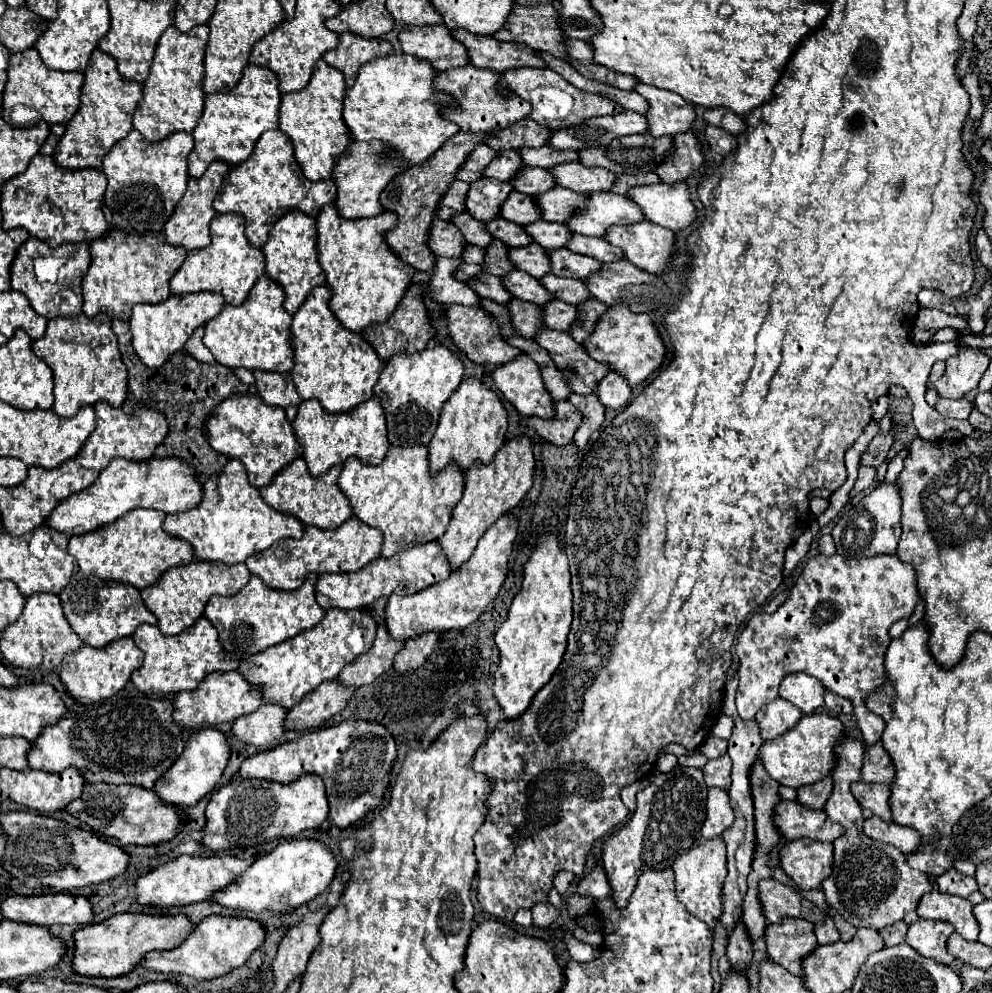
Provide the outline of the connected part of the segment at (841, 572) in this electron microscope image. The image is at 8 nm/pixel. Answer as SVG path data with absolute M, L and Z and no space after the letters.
M820 554L820 556L810 558L810 560L806 562L806 566L804 566L800 578L796 580L796 584L794 584L794 588L792 588L788 600L786 600L774 614L766 614L766 612L754 614L754 616L748 620L748 624L746 624L746 628L742 630L742 634L738 636L736 654L738 654L738 658L740 658L740 668L738 668L740 686L738 686L738 692L736 692L736 706L738 706L740 718L742 718L742 720L754 720L756 712L778 696L778 686L780 686L780 682L782 682L784 676L788 676L788 674L792 674L792 672L806 672L806 674L818 678L826 690L830 690L830 692L834 692L834 694L838 694L838 696L842 696L842 698L848 698L848 700L852 702L852 706L854 706L854 716L856 716L856 720L858 720L858 726L860 726L860 730L862 730L862 736L864 736L866 746L874 746L876 742L880 742L880 734L884 732L884 718L880 718L878 714L872 714L872 712L866 708L866 698L868 698L870 694L874 694L880 686L884 686L884 684L888 682L888 676L886 676L886 670L884 670L884 652L886 652L888 644L892 642L892 638L888 636L888 630L890 630L890 626L892 626L896 620L906 618L906 616L912 614L912 610L914 610L914 606L916 606L916 600L918 600L916 572L914 572L912 566L908 566L906 562L902 564L900 558L898 558L898 554L878 554L878 556L872 556L872 558L852 558L840 556L840 554L822 556L822 554Z

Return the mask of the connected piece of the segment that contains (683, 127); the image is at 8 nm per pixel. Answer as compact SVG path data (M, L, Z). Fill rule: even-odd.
M638 84L636 92L640 92L648 102L650 110L646 112L652 136L676 136L682 132L688 132L694 124L696 112L690 102L680 98L676 92L660 90L656 86Z

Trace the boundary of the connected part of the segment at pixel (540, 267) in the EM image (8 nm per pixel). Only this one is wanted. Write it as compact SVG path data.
M532 242L532 246L528 244L524 248L512 248L510 260L516 264L516 268L528 272L534 278L542 278L544 274L550 274L548 254L542 246L536 246L536 242Z

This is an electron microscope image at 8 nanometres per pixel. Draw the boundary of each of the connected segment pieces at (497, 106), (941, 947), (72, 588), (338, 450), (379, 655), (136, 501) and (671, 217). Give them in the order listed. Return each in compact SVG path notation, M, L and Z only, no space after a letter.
M472 64L464 66L464 68L452 68L446 72L440 72L434 80L438 90L450 92L458 104L460 110L444 110L444 118L456 122L462 130L468 132L496 132L512 122L518 122L520 118L530 116L530 104L524 102L518 94L514 94L512 90L504 90L504 88L496 88L500 84L500 74L492 72L492 70L482 70L476 68Z
M918 920L910 924L906 942L924 958L932 958L940 964L950 966L954 962L954 956L946 952L946 940L954 932L954 926L946 922L936 920Z
M76 574L60 592L60 598L70 626L90 646L102 648L112 640L130 636L140 624L156 624L156 616L140 598L140 590L122 582L104 582L96 576Z
M376 396L368 398L350 412L340 414L326 414L326 410L314 398L304 400L298 408L298 416L294 418L292 426L300 444L304 446L302 458L306 460L312 476L324 474L328 468L342 464L350 456L360 458L364 464L380 464L390 450L388 432L384 430L384 408L380 406L380 398Z
M380 624L372 650L368 650L348 666L344 666L344 670L338 676L340 682L356 688L364 684L372 684L380 674L384 674L392 666L392 658L402 648L404 648L404 642L396 642L394 638L388 638L388 628Z
M166 456L166 458L148 458L140 462L132 462L126 458L114 458L98 476L98 480L72 496L68 496L56 510L50 514L46 524L52 528L76 536L76 534L86 534L90 530L96 530L104 524L114 522L122 514L136 510L136 508L154 508L162 510L166 514L178 514L178 512L188 512L192 506L200 504L200 494L202 492L202 482L198 480L198 470L176 456Z
M684 182L638 186L628 192L628 198L642 208L646 220L674 232L688 228L696 220L696 206Z

